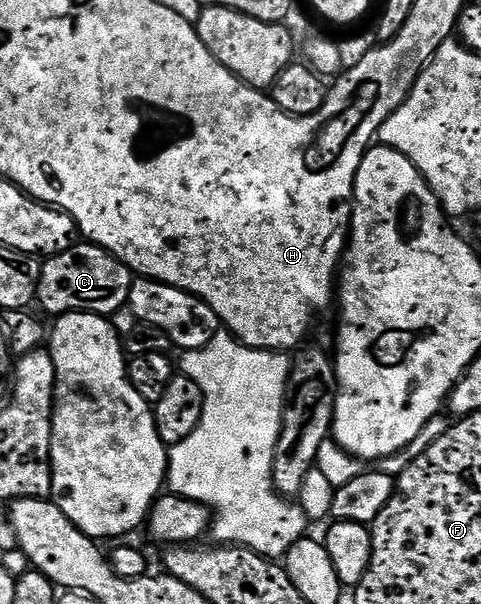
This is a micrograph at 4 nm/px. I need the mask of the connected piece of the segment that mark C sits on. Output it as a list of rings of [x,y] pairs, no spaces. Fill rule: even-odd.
[[[75,243],[68,251],[42,261],[37,304],[46,313],[100,313],[111,315],[130,300],[135,274],[120,259],[99,245]]]

